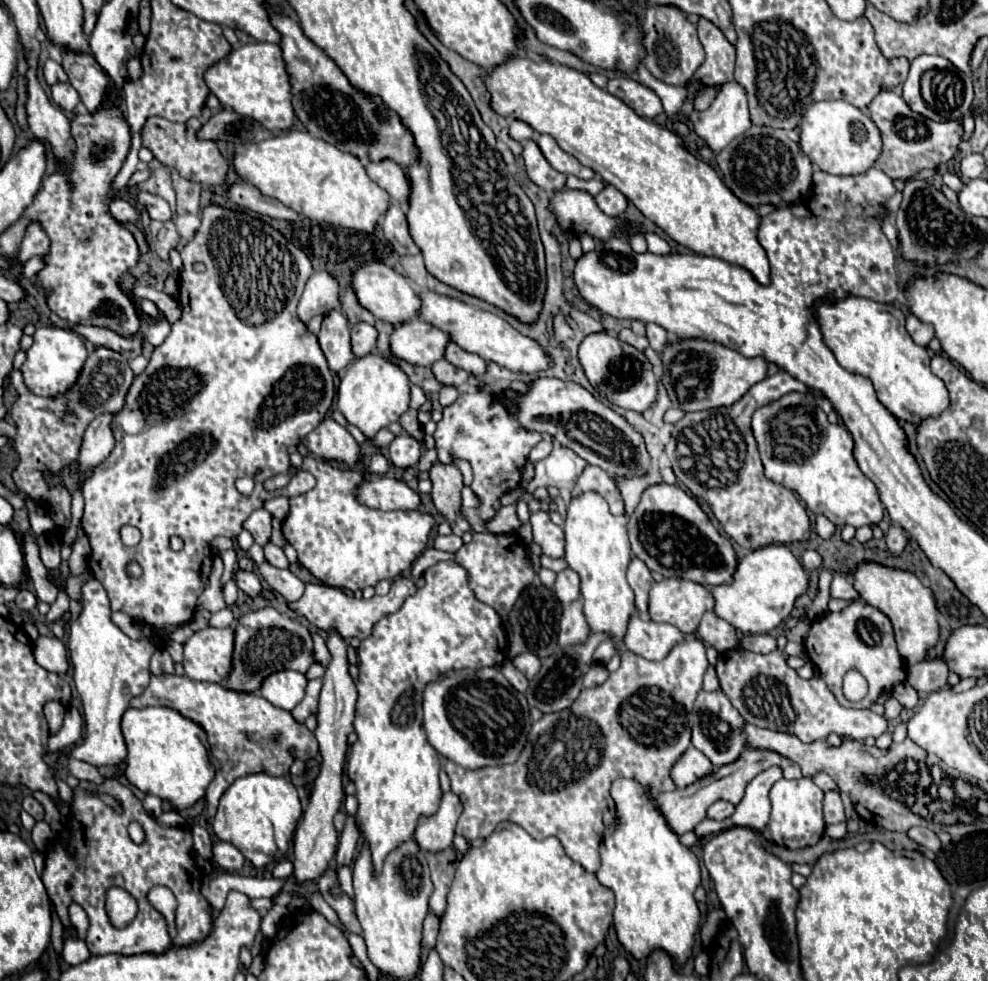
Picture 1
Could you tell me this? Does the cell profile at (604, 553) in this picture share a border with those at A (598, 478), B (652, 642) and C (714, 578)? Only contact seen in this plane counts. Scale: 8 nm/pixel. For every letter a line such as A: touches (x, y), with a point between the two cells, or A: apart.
A: touches (603, 499)
B: touches (624, 629)
C: touches (628, 537)

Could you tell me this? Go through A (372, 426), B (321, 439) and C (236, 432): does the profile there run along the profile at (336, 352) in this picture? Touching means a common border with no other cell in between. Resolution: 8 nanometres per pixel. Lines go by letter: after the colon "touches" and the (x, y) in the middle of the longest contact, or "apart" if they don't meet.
A: touches (347, 366)
B: apart
C: touches (324, 355)

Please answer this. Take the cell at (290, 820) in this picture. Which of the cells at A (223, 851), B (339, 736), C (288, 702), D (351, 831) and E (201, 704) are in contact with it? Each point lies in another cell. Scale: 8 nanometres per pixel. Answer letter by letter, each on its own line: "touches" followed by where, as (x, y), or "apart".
A: touches (233, 845)
B: touches (294, 832)
C: apart
D: apart
E: touches (242, 777)

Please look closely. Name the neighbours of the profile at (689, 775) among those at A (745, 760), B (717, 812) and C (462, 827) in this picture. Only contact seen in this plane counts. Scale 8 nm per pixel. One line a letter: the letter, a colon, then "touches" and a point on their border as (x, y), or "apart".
A: touches (695, 780)
B: apart
C: touches (675, 763)

